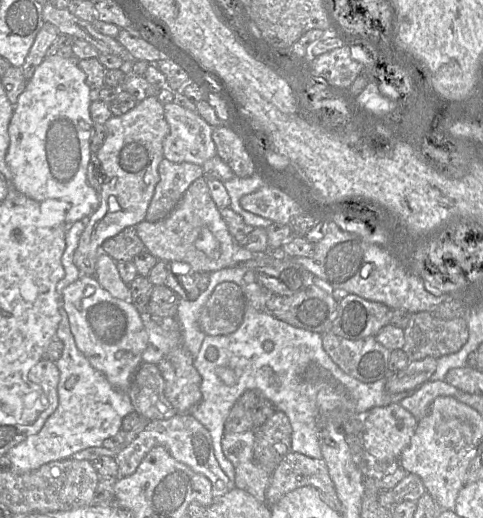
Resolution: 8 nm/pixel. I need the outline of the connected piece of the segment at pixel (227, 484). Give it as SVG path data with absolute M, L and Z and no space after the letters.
M176 414L169 419L149 421L144 430L116 456L119 476L132 475L143 458L156 446L163 446L177 461L207 477L212 484L213 502L234 488L215 457L213 440L209 431L192 414Z

